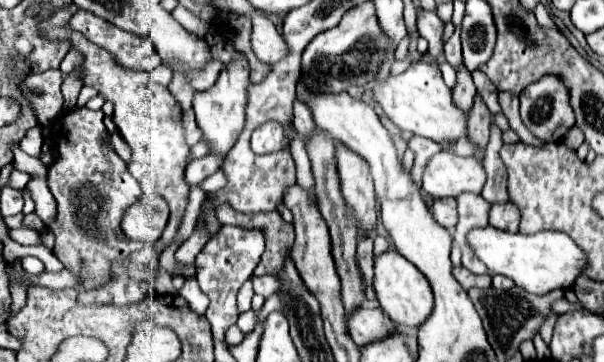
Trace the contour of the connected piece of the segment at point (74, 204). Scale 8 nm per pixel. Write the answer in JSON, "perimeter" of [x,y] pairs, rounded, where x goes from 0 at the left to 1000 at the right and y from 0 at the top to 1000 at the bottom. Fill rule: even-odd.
{"perimeter":[[[132,298],[132,304],[126,304],[126,309],[106,309],[106,320],[99,320],[96,337],[93,337],[93,348],[89,348],[89,354],[93,354],[93,359],[89,359],[89,365],[93,365],[93,392],[96,392],[96,436],[93,436],[89,453],[79,459],[79,519],[83,519],[83,530],[86,530],[89,547],[93,547],[93,602],[89,602],[89,613],[83,619],[83,635],[86,635],[89,652],[93,652],[89,702],[93,702],[93,713],[106,729],[109,746],[116,746],[119,757],[126,757],[126,762],[136,773],[136,796],[139,796],[139,801],[156,801],[156,790],[169,790],[169,779],[185,773],[185,724],[209,718],[219,696],[225,696],[225,691],[232,691],[232,685],[238,680],[238,674],[232,674],[232,669],[212,663],[212,657],[202,646],[199,616],[205,594],[205,580],[209,580],[219,558],[228,552],[228,541],[235,536],[235,525],[232,525],[232,508],[228,508],[228,503],[219,492],[219,481],[212,475],[212,464],[209,464],[209,453],[202,448],[202,436],[189,420],[189,409],[182,403],[182,392],[175,392],[179,359],[175,359],[169,326],[172,326],[169,309],[152,309],[152,304],[146,304],[146,298]]]}

